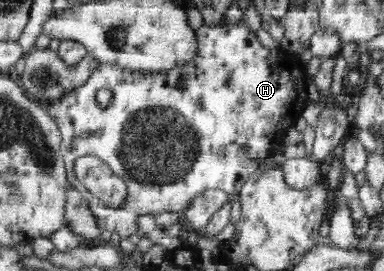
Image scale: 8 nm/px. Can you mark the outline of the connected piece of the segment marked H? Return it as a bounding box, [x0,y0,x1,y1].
[47,24,308,239]

